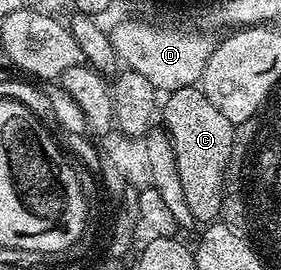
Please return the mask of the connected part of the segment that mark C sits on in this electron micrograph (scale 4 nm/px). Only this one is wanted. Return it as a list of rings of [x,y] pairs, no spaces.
[[[200,86],[184,87],[168,92],[163,103],[165,123],[163,130],[169,135],[175,149],[175,165],[179,165],[179,182],[183,184],[183,201],[191,208],[196,222],[201,225],[219,219],[221,172],[226,156],[231,152],[234,124],[201,92]]]

